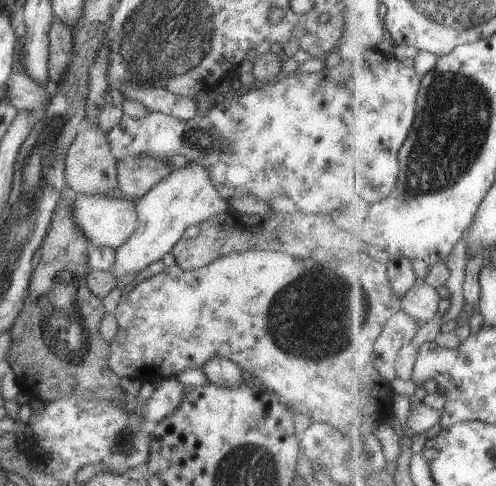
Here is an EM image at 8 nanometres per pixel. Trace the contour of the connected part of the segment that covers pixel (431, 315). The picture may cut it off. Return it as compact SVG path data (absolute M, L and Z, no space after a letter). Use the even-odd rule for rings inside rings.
M419 283L402 298L402 311L409 318L415 318L422 328L439 314L441 299L441 293L436 288Z

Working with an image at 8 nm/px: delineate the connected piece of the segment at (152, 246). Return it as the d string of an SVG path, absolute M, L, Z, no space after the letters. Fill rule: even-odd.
M188 162L184 167L173 169L167 178L163 178L152 186L140 199L136 200L137 226L127 240L114 248L115 260L111 266L111 274L119 276L135 275L152 262L157 262L170 252L171 247L180 239L183 230L189 225L201 224L207 218L223 212L231 212L232 207L225 202L203 166L197 162Z

